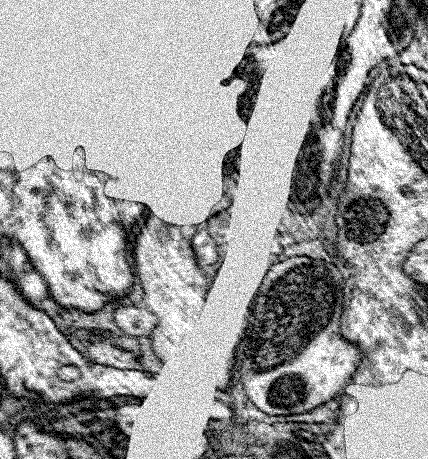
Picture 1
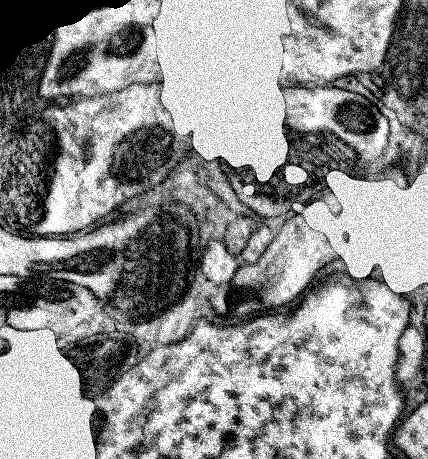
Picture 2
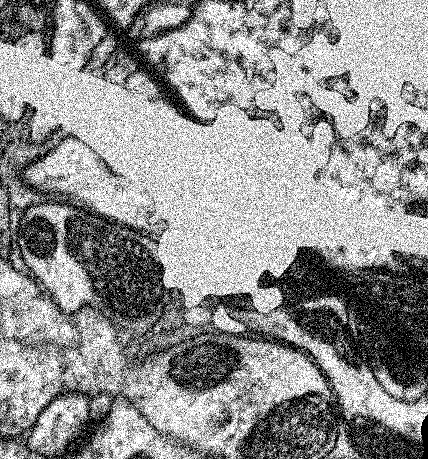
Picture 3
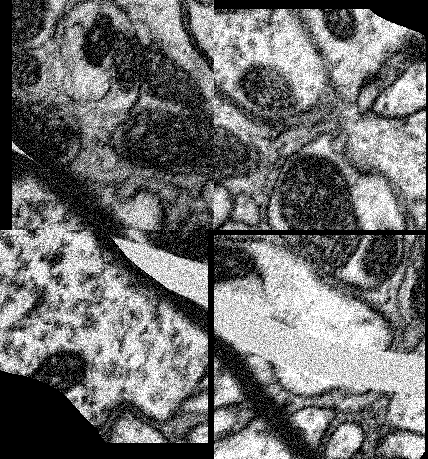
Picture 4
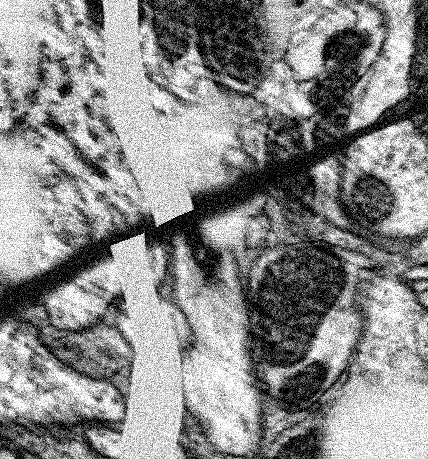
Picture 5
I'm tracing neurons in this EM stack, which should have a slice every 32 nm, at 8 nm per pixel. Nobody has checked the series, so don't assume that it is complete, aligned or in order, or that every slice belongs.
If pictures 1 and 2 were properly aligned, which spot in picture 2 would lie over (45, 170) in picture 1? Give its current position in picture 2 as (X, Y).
(322, 393)

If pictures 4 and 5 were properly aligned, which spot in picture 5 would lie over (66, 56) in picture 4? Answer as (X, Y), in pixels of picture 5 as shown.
(323, 20)

